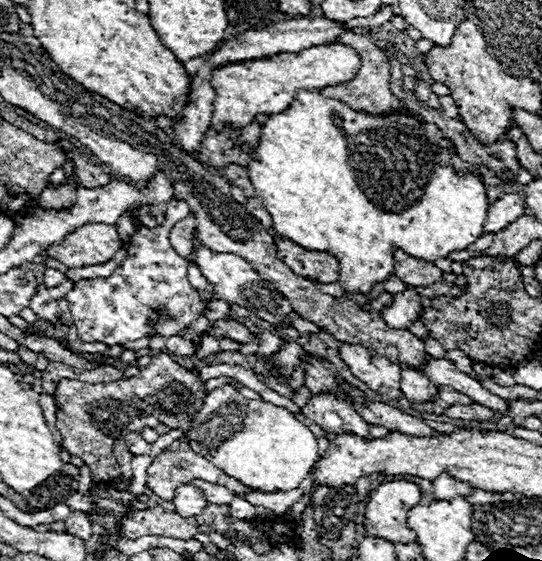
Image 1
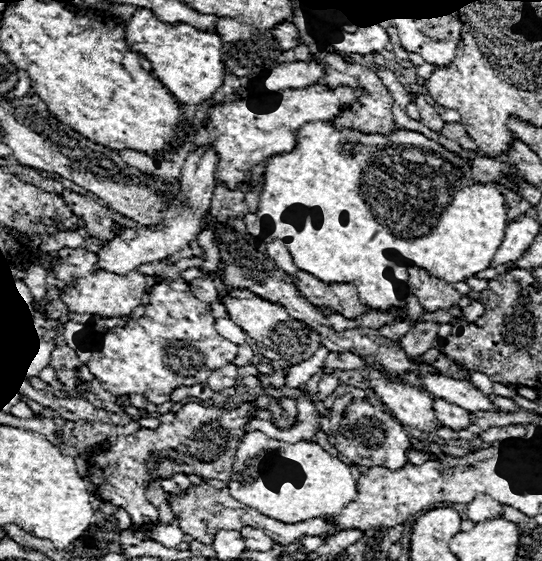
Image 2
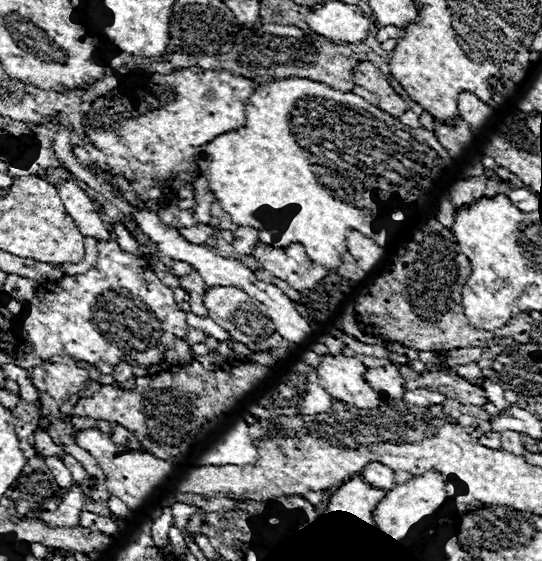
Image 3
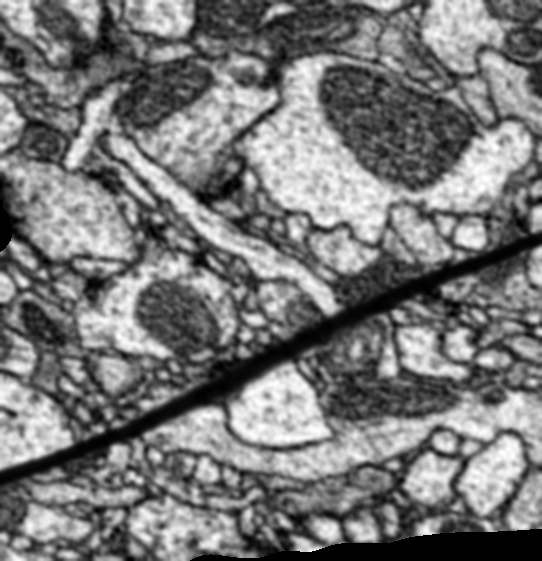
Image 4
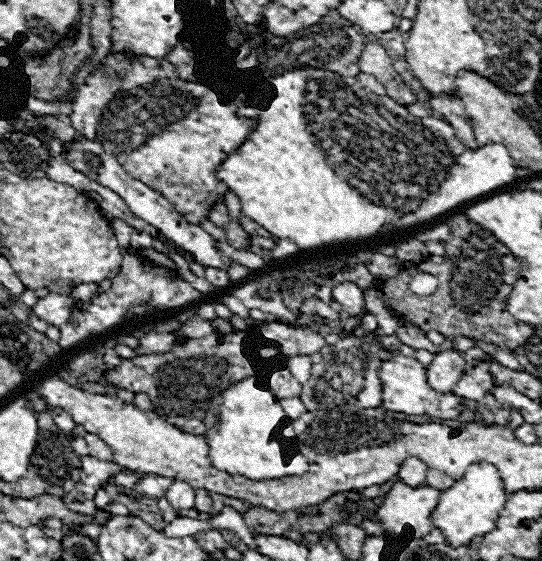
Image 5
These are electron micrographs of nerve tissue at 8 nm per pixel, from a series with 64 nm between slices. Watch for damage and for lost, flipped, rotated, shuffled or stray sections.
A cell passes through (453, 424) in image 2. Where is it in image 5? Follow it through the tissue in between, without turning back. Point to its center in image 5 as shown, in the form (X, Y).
(447, 369)

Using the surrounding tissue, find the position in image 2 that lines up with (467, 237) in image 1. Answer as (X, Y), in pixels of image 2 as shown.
(486, 263)

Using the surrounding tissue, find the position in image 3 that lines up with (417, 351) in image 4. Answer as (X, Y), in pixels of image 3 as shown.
(350, 383)

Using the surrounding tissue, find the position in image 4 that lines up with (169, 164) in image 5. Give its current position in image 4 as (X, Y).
(186, 145)

